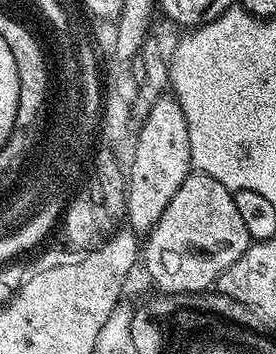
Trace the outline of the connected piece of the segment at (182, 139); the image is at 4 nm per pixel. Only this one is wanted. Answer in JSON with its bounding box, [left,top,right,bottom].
[124,93,193,237]

